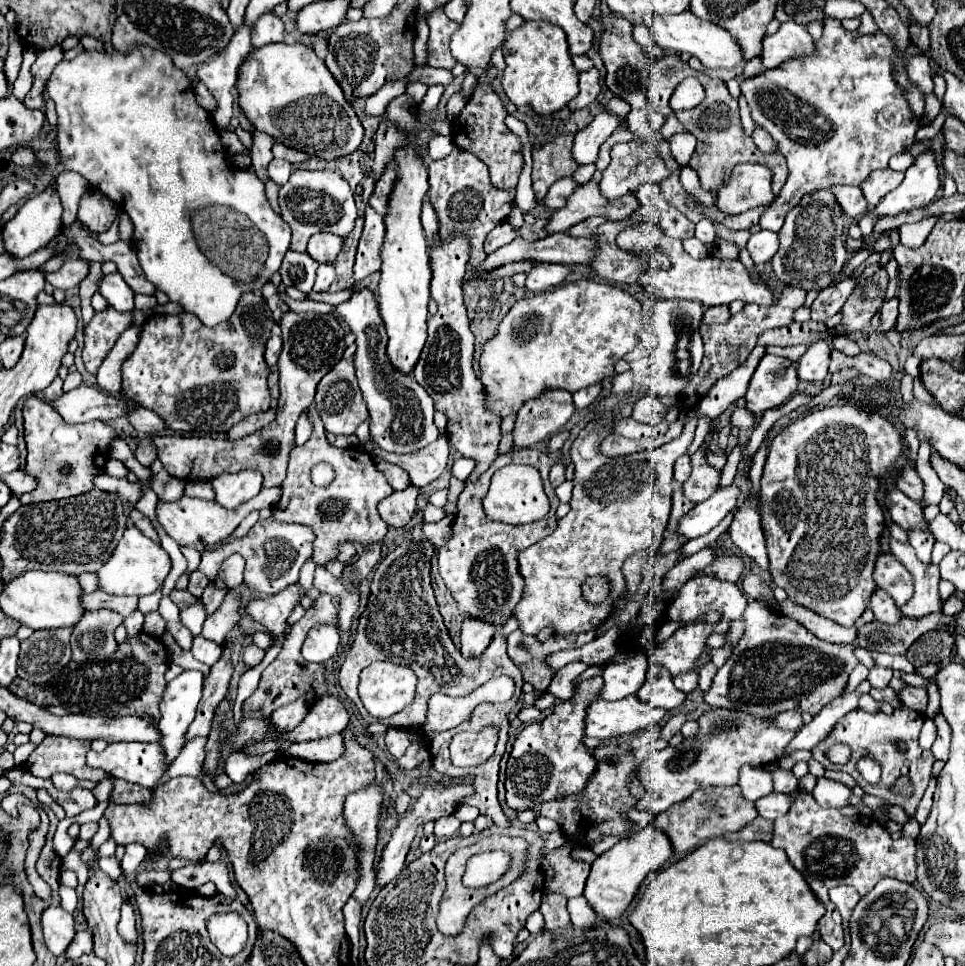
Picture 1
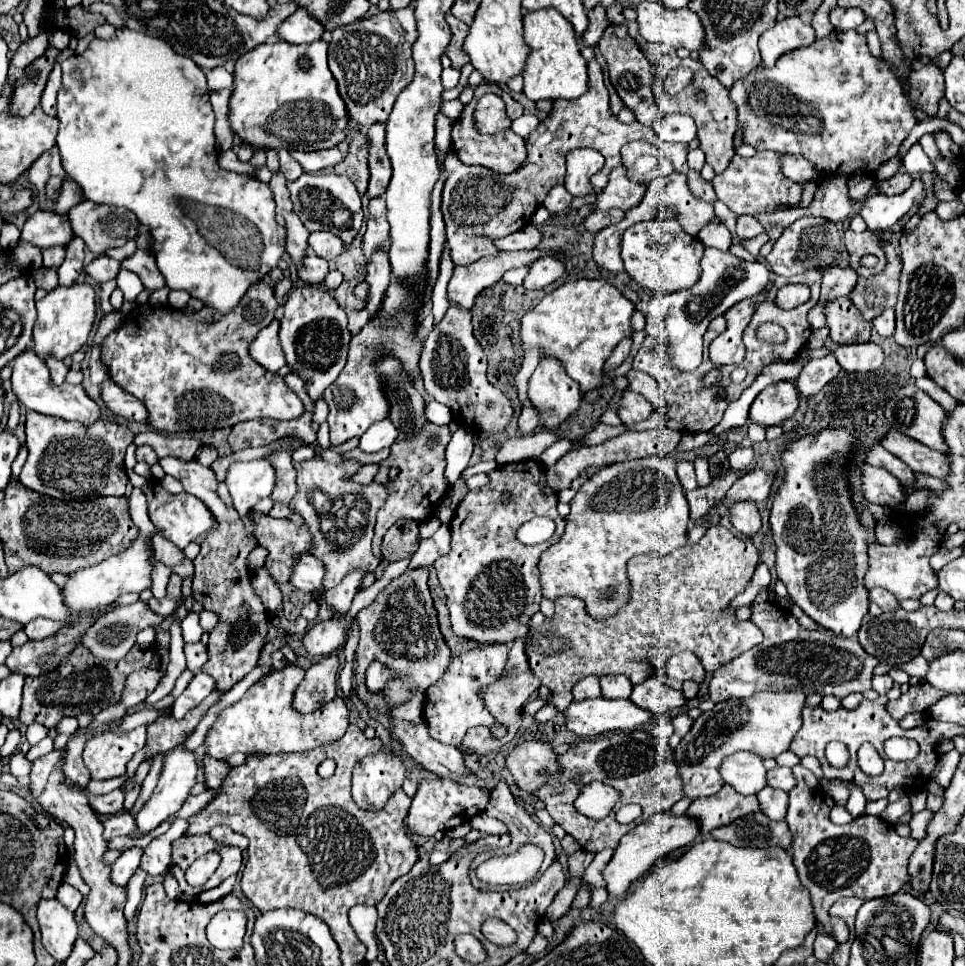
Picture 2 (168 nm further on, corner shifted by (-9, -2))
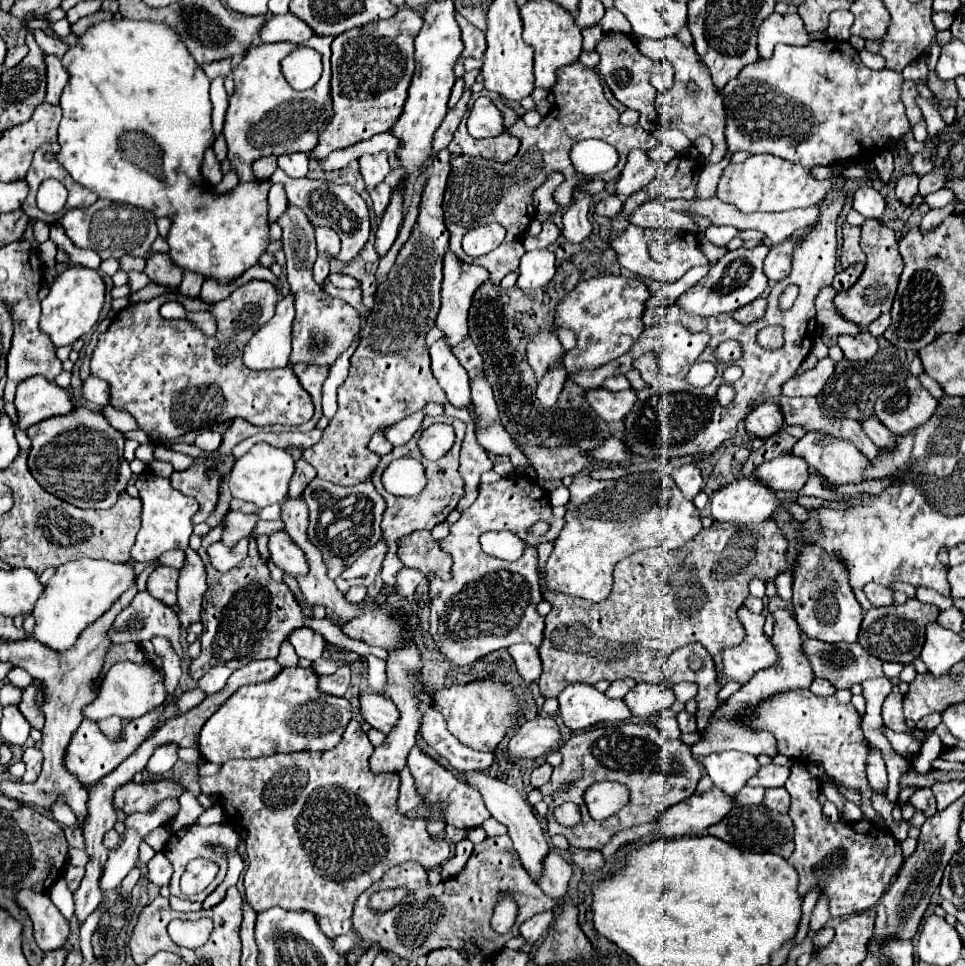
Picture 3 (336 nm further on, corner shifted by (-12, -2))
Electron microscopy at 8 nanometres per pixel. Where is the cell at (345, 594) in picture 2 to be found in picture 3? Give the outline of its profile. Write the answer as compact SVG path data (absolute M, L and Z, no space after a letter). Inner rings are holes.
M379 541L377 545L373 545L371 549L367 549L353 565L349 565L337 579L335 585L341 593L347 593L351 587L355 585L371 585L381 569L381 561L387 553L387 545L385 541Z

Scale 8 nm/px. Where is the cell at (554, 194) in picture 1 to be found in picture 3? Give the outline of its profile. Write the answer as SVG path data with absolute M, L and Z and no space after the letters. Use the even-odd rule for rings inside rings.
M551 181L551 183L545 183L541 185L541 189L537 189L535 193L535 205L537 205L537 211L539 215L545 215L545 213L557 213L559 211L559 203L553 199L553 193L557 189L557 181Z

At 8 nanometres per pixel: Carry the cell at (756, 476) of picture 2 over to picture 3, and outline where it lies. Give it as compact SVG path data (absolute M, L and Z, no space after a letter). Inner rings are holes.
M789 453L789 455L781 455L777 459L761 463L751 473L751 477L761 481L761 485L773 493L799 491L809 477L809 467L805 465L805 461Z

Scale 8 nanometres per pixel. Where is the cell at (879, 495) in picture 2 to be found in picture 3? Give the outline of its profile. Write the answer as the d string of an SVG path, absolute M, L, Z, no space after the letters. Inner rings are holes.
M805 433L795 443L793 455L805 459L811 469L819 471L835 485L861 485L865 481L865 471L871 467L871 461L867 457L863 457L863 453L853 449L853 445L849 445L849 441L831 439L823 433Z

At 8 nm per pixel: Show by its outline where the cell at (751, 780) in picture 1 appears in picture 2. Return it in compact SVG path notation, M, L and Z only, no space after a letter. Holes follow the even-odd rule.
M732 753L726 757L726 761L722 761L720 775L724 783L742 795L754 795L766 787L766 769L762 765L762 759L754 757L754 753Z

